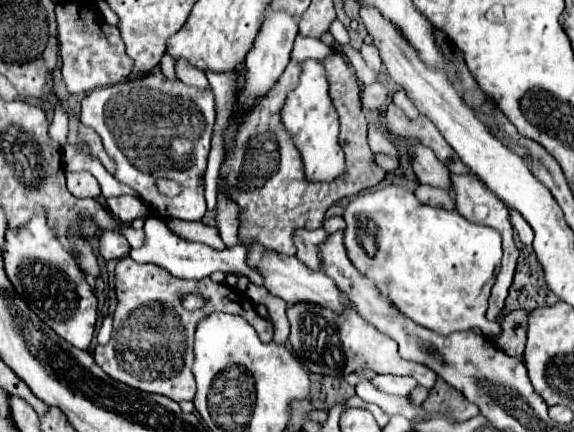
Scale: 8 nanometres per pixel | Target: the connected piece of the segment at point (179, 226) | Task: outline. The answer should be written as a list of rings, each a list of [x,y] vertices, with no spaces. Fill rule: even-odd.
[[[171,219],[171,221],[167,221],[167,225],[171,227],[171,231],[181,235],[183,239],[199,241],[199,243],[205,243],[205,245],[215,247],[215,249],[226,248],[225,243],[219,237],[217,227],[209,227],[201,221],[195,223],[195,221],[179,221],[179,219]]]

